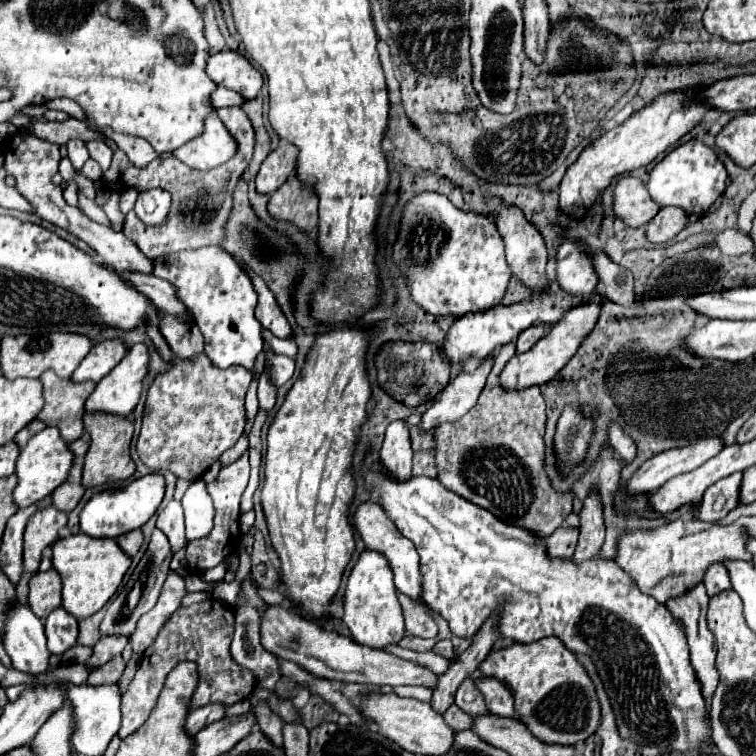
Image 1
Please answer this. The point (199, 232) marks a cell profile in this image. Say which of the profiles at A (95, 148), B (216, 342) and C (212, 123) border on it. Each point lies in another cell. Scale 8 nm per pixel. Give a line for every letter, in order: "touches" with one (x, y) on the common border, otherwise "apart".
A: touches (110, 164)
B: touches (187, 249)
C: touches (224, 162)

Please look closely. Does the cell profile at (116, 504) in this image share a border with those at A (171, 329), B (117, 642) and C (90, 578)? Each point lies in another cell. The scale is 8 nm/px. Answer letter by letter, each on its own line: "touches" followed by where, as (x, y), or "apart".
A: apart
B: apart
C: touches (96, 537)

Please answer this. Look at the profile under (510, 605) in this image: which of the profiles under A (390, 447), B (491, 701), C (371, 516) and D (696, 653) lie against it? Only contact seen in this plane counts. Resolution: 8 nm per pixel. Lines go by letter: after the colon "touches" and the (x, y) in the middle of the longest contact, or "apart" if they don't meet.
A: touches (388, 472)
B: apart
C: touches (408, 539)
D: touches (689, 650)

